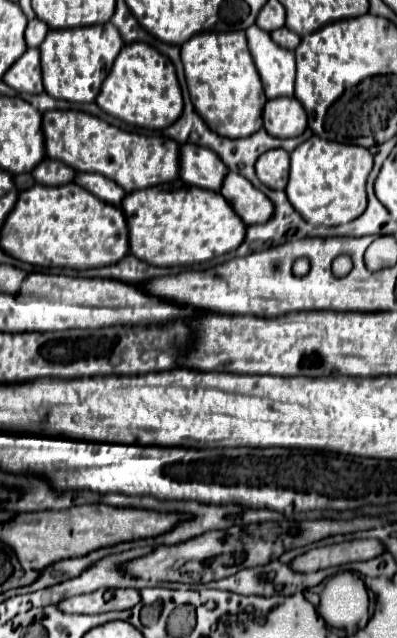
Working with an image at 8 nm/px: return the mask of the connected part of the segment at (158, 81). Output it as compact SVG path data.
M125 43L107 81L103 81L103 89L95 103L109 115L137 125L145 129L165 129L167 125L175 123L179 113L183 111L183 97L181 87L175 75L175 67L157 49L145 43Z

